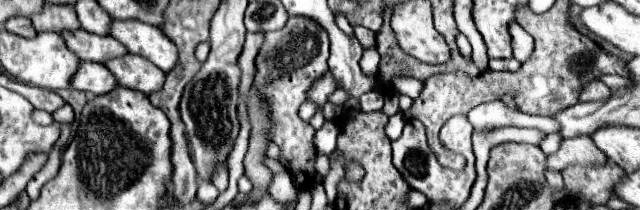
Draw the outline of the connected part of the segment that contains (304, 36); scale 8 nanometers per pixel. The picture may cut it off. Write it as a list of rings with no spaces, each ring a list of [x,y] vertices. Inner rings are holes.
[[[292,16],[286,24],[286,28],[268,32],[266,40],[258,52],[256,58],[256,88],[264,92],[268,106],[272,110],[272,140],[280,146],[282,158],[280,162],[292,172],[294,186],[298,194],[306,188],[306,182],[314,176],[314,128],[310,128],[304,120],[298,116],[298,108],[302,100],[306,100],[306,92],[310,86],[328,72],[328,32],[316,24],[316,20],[308,20],[306,16]]]

